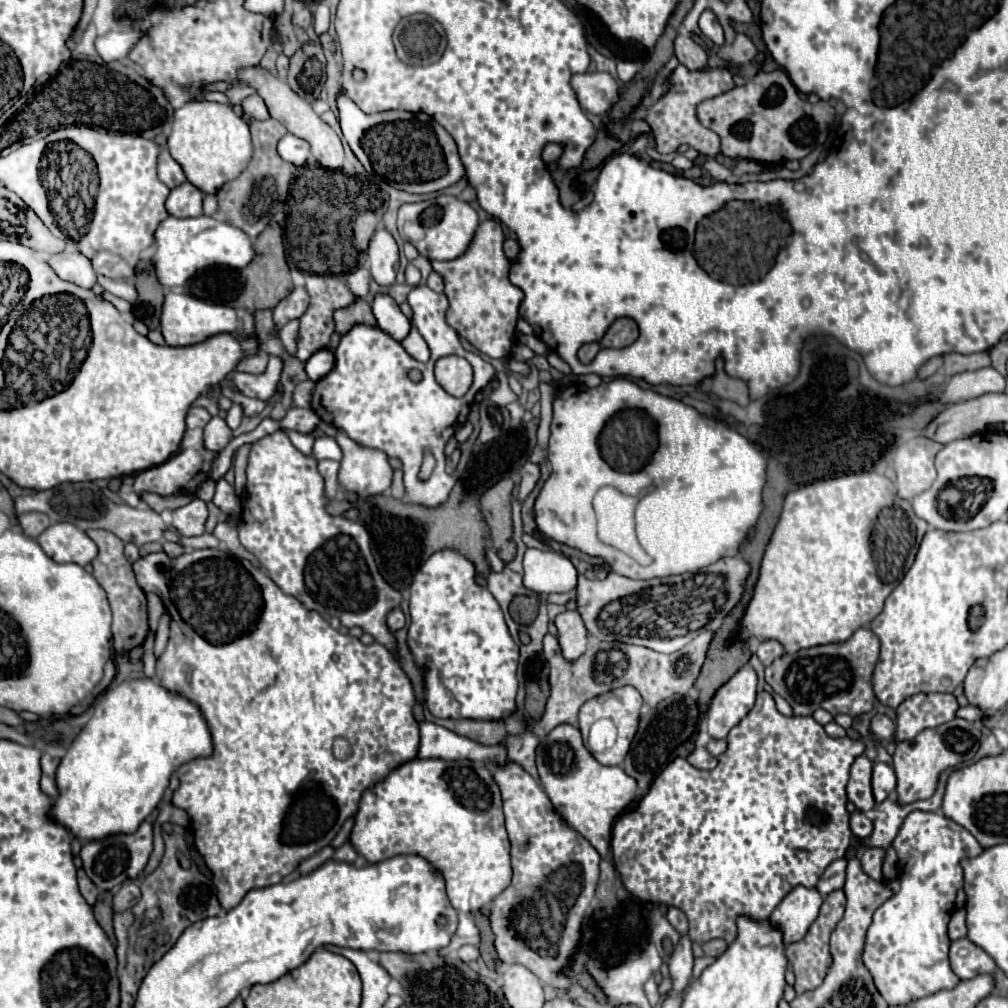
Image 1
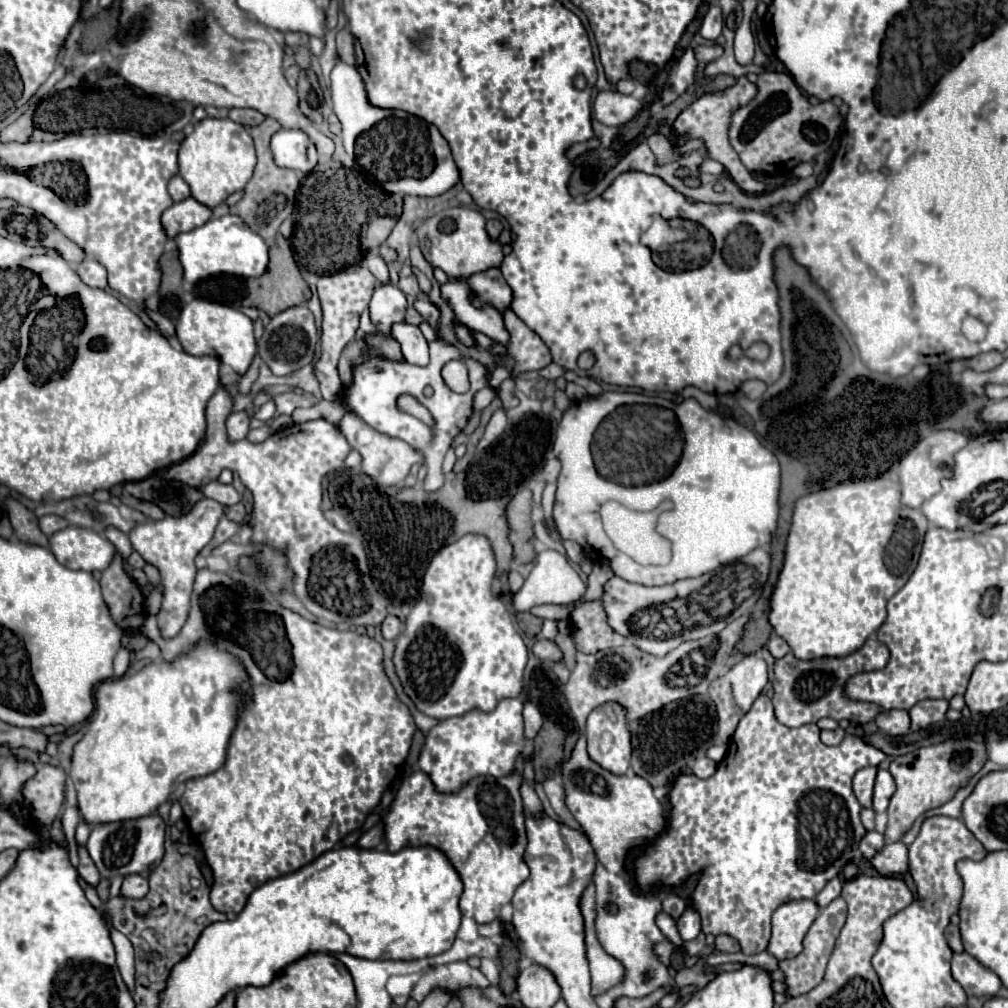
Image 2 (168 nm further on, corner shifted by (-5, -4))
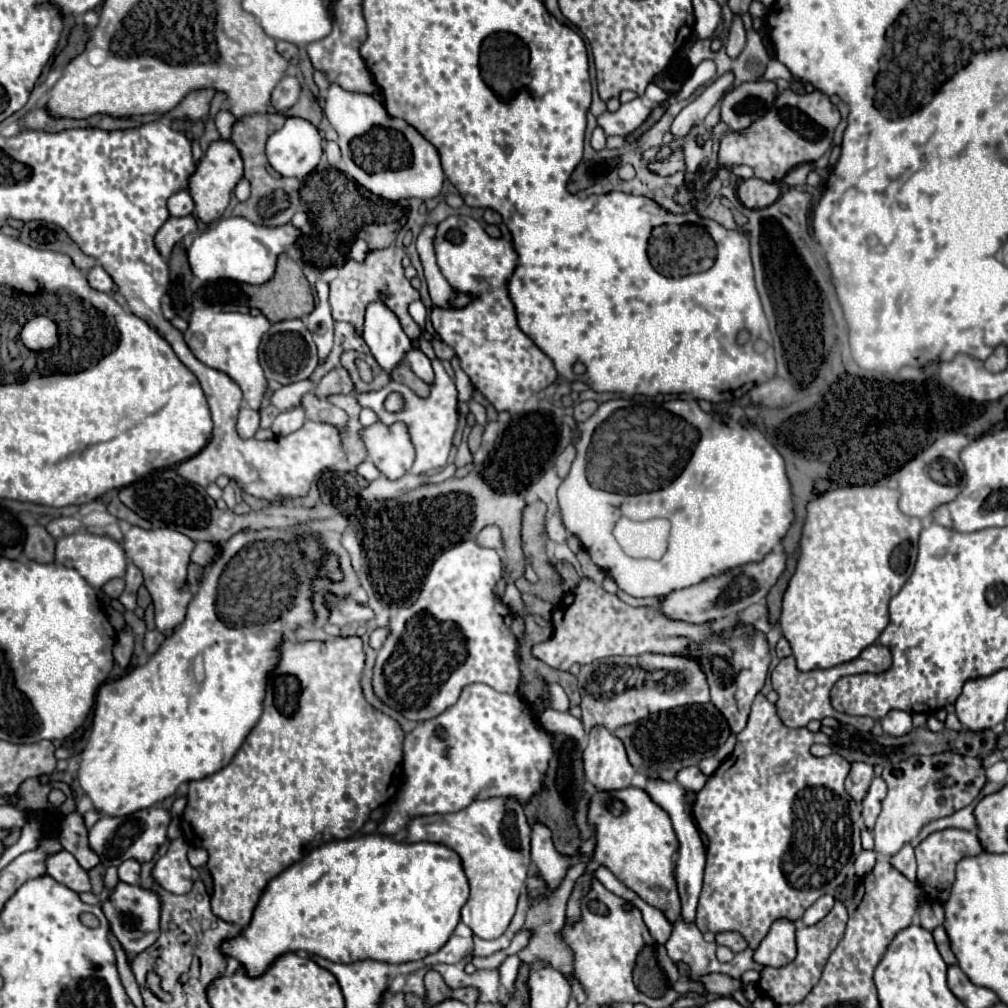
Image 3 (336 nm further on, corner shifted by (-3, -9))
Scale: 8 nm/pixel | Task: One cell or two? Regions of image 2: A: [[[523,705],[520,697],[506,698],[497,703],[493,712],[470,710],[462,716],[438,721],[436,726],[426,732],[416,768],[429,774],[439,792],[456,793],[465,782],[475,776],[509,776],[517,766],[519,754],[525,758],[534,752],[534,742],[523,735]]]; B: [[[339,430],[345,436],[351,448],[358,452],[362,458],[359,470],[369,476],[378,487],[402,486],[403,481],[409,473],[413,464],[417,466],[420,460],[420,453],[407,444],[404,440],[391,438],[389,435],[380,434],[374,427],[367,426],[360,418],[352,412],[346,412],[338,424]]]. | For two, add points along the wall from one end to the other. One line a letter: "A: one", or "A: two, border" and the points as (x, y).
A: one
B: one

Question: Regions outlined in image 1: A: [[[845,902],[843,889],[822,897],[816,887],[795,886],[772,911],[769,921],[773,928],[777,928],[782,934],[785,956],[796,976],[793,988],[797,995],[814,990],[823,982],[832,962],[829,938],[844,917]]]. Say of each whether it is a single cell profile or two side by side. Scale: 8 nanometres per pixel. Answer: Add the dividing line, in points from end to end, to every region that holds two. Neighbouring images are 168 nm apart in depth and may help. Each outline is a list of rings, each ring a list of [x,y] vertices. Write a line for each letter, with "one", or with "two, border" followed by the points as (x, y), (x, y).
A: two, border (823, 897), (817, 916), (804, 935), (785, 947)

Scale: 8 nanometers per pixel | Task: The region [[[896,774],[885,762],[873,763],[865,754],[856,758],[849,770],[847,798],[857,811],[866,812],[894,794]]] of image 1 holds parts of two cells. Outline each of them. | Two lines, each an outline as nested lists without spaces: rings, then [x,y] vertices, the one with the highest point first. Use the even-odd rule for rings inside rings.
[[[865,754],[856,758],[849,770],[849,781],[847,782],[847,798],[857,811],[866,812],[874,808],[876,801],[872,794],[873,762]]]
[[[885,762],[873,763],[871,785],[876,805],[887,800],[889,795],[894,794],[896,788],[896,774],[893,767]]]

